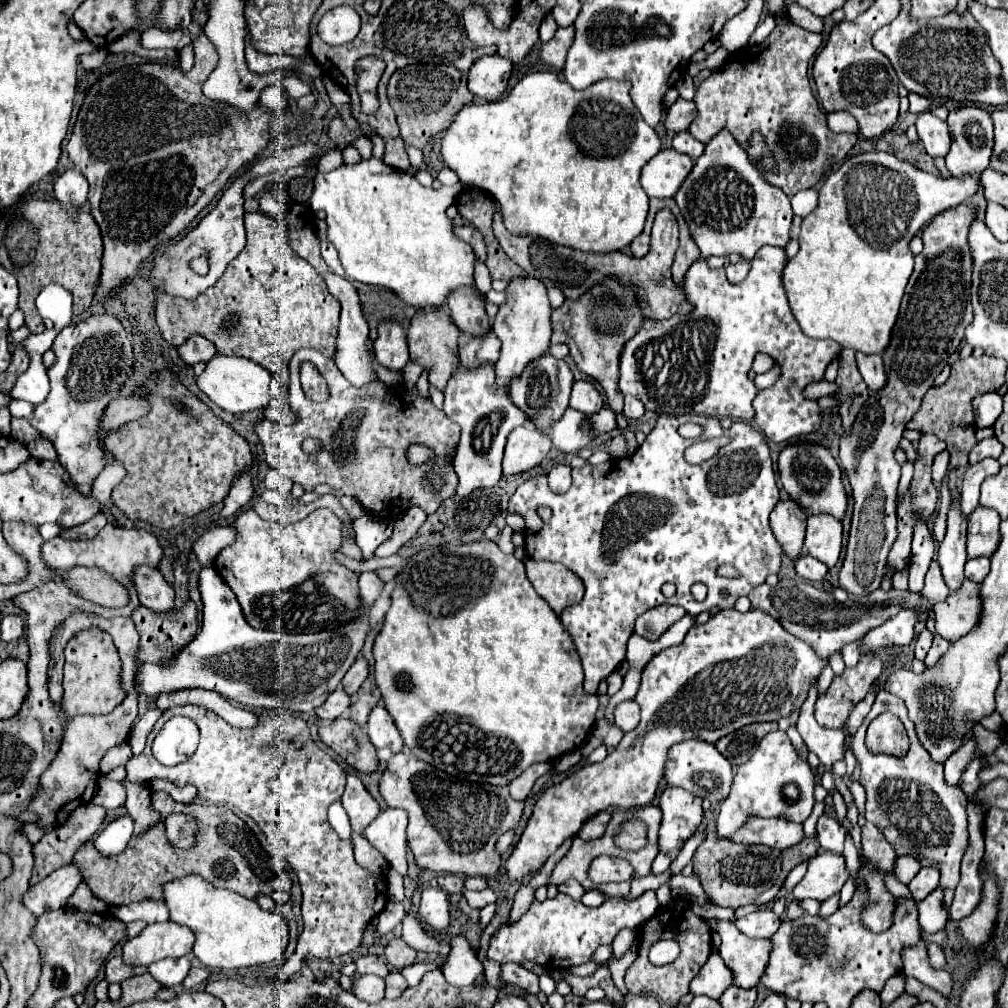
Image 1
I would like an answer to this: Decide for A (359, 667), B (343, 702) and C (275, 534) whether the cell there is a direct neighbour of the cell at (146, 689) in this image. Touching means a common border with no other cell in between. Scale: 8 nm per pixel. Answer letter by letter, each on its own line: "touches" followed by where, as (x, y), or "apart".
A: touches (348, 669)
B: touches (325, 698)
C: touches (284, 631)

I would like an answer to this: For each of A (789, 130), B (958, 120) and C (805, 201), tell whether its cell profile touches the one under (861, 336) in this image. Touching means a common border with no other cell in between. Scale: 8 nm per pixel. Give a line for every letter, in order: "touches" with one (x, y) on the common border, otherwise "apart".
A: touches (839, 164)
B: touches (965, 175)
C: touches (815, 206)

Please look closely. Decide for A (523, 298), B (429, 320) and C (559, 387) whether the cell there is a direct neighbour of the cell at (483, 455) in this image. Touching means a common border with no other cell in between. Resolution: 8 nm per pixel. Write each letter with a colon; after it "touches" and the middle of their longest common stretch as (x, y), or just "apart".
A: touches (496, 377)
B: touches (451, 376)
C: touches (518, 405)

